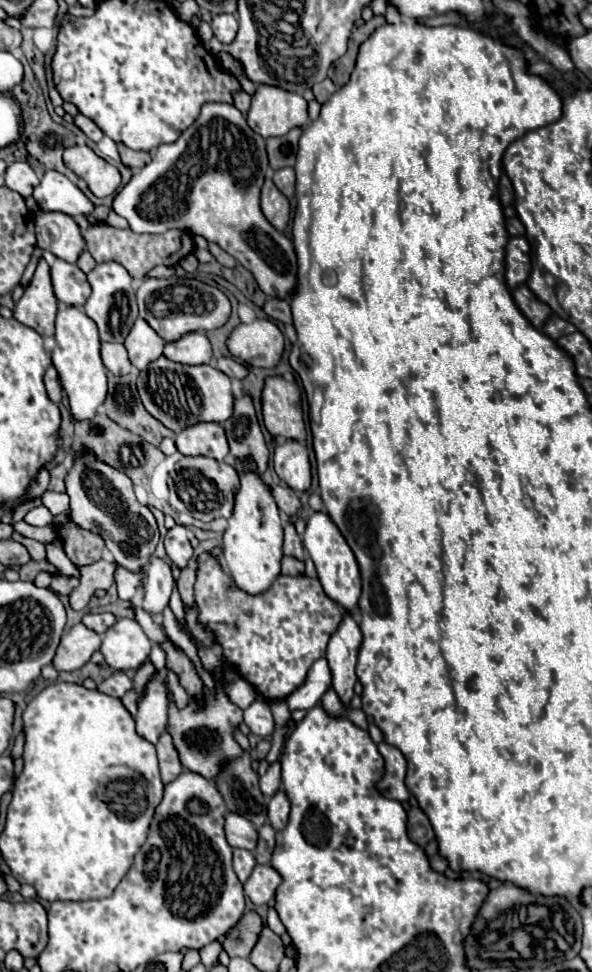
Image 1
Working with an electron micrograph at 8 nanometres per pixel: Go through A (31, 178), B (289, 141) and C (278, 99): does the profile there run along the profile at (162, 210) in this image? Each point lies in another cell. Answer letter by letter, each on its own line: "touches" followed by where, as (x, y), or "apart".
A: apart
B: touches (267, 154)
C: touches (252, 129)

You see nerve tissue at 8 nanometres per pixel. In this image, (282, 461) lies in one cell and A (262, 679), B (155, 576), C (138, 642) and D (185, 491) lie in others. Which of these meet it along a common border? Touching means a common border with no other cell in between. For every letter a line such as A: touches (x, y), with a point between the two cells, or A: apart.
A: apart
B: apart
C: apart
D: apart

